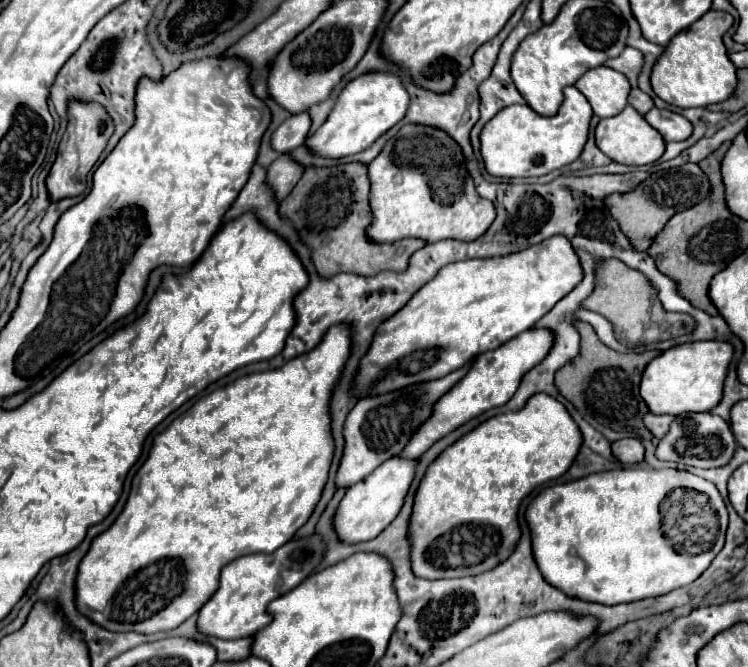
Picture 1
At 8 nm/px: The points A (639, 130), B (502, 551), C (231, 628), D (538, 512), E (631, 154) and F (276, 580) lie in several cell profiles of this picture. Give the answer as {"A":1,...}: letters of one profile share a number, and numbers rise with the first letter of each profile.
{"A":1,"B":2,"C":3,"D":4,"E":1,"F":3}

